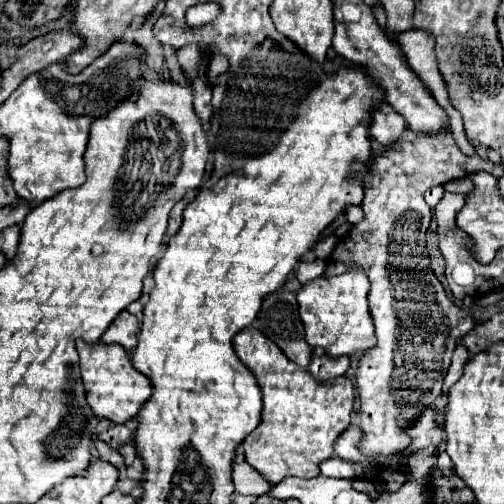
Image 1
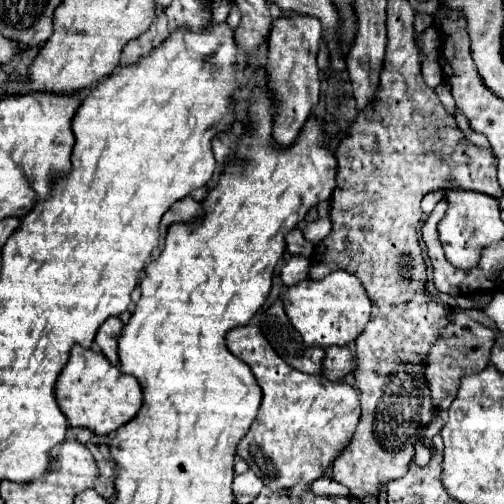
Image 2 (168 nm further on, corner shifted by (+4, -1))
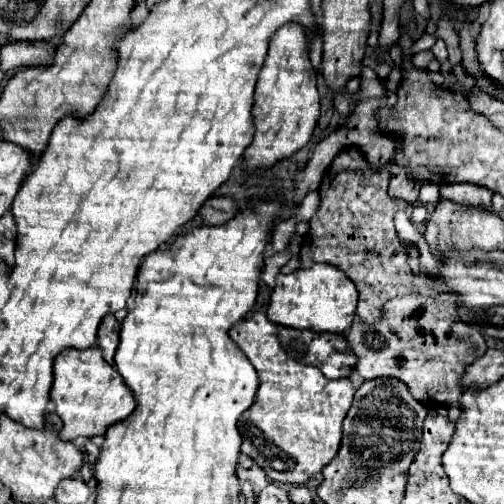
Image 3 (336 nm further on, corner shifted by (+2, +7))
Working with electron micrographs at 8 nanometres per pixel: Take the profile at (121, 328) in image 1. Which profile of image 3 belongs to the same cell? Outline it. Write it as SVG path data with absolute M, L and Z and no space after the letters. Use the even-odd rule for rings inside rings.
M110 314L102 320L100 330L98 330L98 342L96 346L104 352L104 360L114 366L114 352L120 342L120 322Z

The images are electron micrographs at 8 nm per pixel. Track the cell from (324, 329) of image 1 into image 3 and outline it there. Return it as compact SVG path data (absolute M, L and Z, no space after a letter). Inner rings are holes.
M314 264L306 270L276 276L276 288L272 290L268 304L268 320L296 330L344 334L354 320L356 302L358 290L342 270L330 264Z

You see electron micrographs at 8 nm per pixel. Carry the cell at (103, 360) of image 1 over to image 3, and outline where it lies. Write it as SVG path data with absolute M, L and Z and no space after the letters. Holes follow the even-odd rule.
M98 348L64 350L56 356L50 400L56 406L56 414L64 422L60 436L62 440L70 442L74 442L80 436L102 436L108 430L108 426L116 424L118 420L124 420L136 408L130 388L124 384L116 368L104 362L102 352Z

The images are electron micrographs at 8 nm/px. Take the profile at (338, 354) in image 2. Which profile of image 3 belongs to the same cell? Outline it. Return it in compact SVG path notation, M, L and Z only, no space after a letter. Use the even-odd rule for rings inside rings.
M418 294L392 298L382 308L382 320L366 324L358 316L346 338L358 356L356 372L364 380L398 378L424 406L438 396L456 400L462 396L460 378L470 362L486 352L486 340L478 328L460 322L454 294Z

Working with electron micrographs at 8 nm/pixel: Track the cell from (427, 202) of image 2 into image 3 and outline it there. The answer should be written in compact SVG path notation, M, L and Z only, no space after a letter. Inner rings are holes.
M422 184L420 188L420 204L430 204L430 202L438 202L440 200L440 192L438 186L434 184Z

